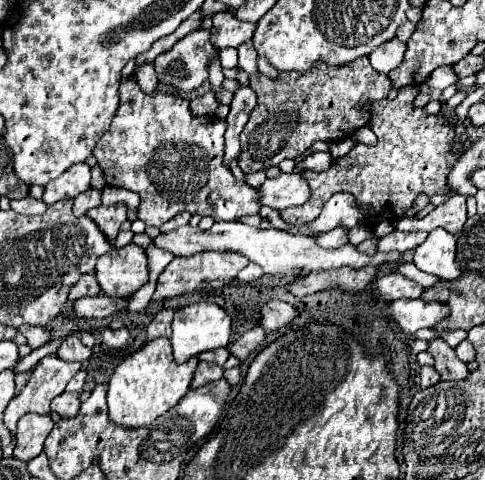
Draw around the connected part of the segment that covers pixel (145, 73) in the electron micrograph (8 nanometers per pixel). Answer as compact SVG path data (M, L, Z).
M147 63L143 67L137 67L135 69L135 79L139 83L139 87L145 91L145 93L153 93L157 89L157 74L153 71L153 63Z

